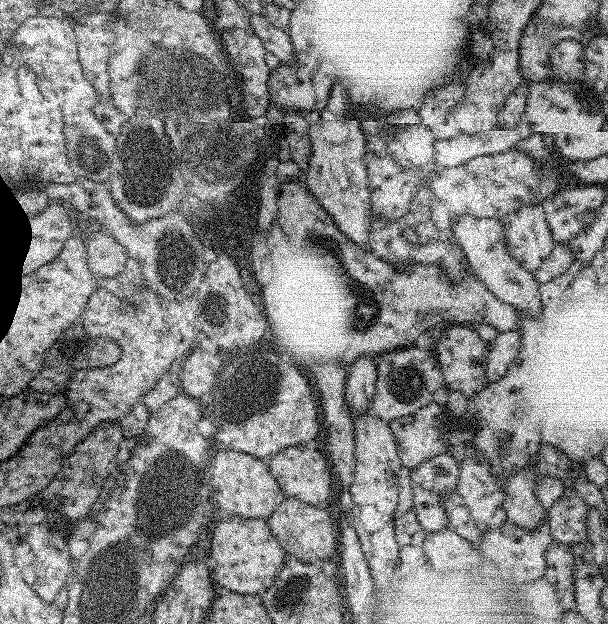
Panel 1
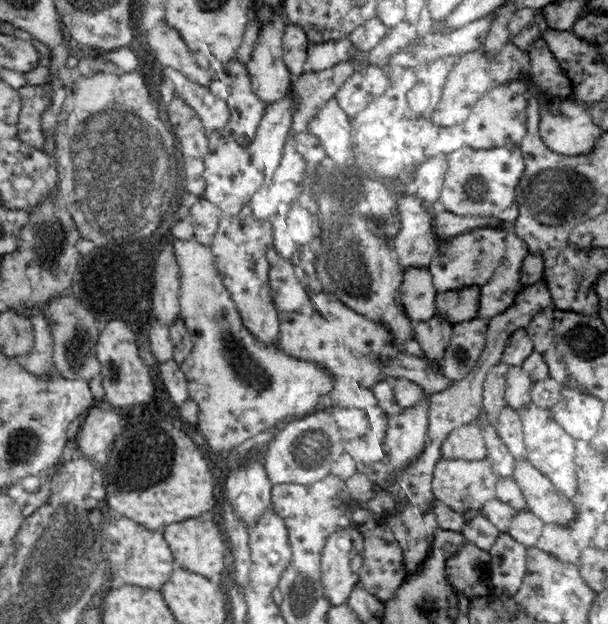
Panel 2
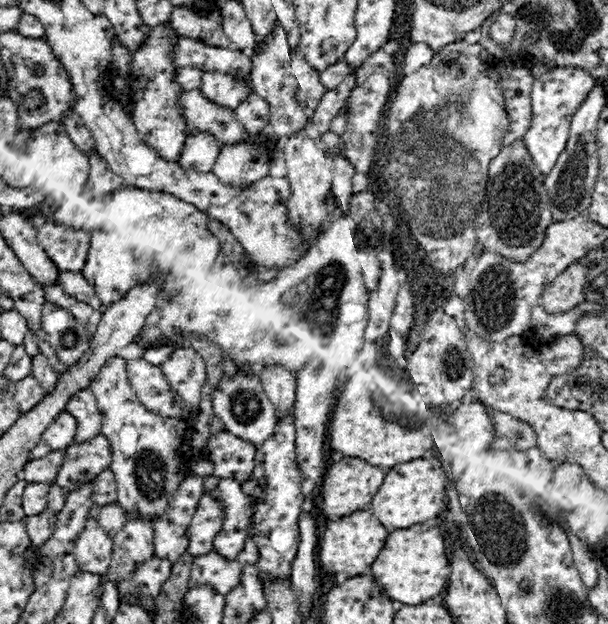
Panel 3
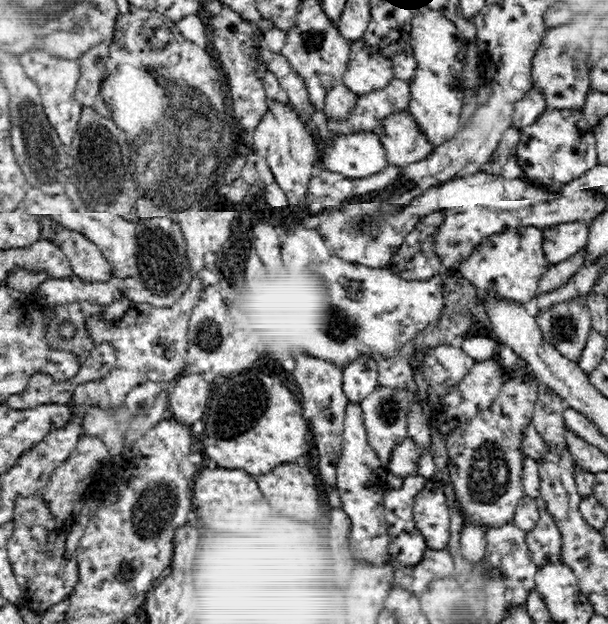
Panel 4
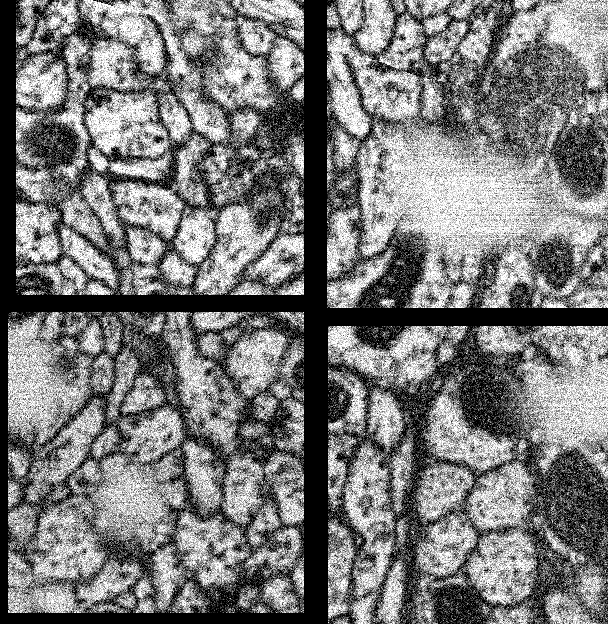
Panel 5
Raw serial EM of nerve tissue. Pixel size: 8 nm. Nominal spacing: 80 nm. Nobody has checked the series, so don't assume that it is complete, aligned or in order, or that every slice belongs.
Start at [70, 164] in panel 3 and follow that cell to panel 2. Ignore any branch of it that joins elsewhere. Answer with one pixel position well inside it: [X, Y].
[479, 182]

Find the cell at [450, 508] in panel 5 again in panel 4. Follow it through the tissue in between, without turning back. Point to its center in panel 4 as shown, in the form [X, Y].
[293, 492]

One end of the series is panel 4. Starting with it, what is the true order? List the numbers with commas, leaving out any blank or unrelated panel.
4, 3, 1, 5, 2

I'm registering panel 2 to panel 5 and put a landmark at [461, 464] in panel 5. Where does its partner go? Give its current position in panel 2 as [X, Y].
[180, 518]

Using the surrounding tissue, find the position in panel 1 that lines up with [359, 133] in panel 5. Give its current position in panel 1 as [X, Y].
[365, 134]

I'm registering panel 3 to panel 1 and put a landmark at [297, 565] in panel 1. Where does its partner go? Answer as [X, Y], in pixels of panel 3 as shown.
[364, 579]

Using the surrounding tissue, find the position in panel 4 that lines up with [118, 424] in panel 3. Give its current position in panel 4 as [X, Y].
[516, 420]

